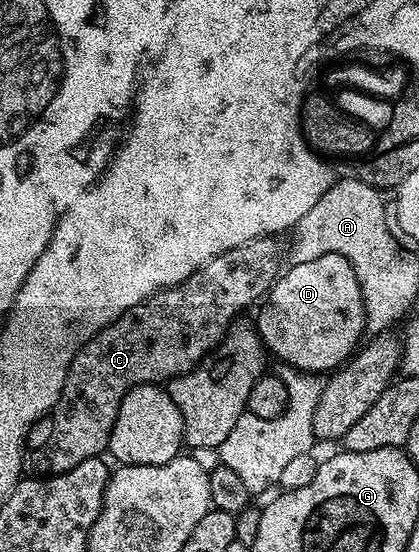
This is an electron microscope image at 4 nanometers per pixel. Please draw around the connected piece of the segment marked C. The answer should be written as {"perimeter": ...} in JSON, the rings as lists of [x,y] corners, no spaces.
{"perimeter":[[[276,238],[251,240],[248,244],[234,246],[234,250],[226,250],[226,254],[206,262],[178,286],[155,292],[138,306],[126,310],[126,314],[119,316],[89,344],[84,345],[72,359],[60,403],[28,429],[26,460],[30,468],[36,471],[33,473],[41,477],[57,476],[66,470],[74,470],[74,466],[78,466],[78,462],[86,462],[86,458],[100,456],[107,449],[108,439],[114,430],[118,406],[134,385],[163,385],[173,376],[186,374],[205,356],[210,355],[237,323],[236,315],[246,311],[252,303],[255,305],[276,283],[276,278],[282,271],[278,241]]]}

